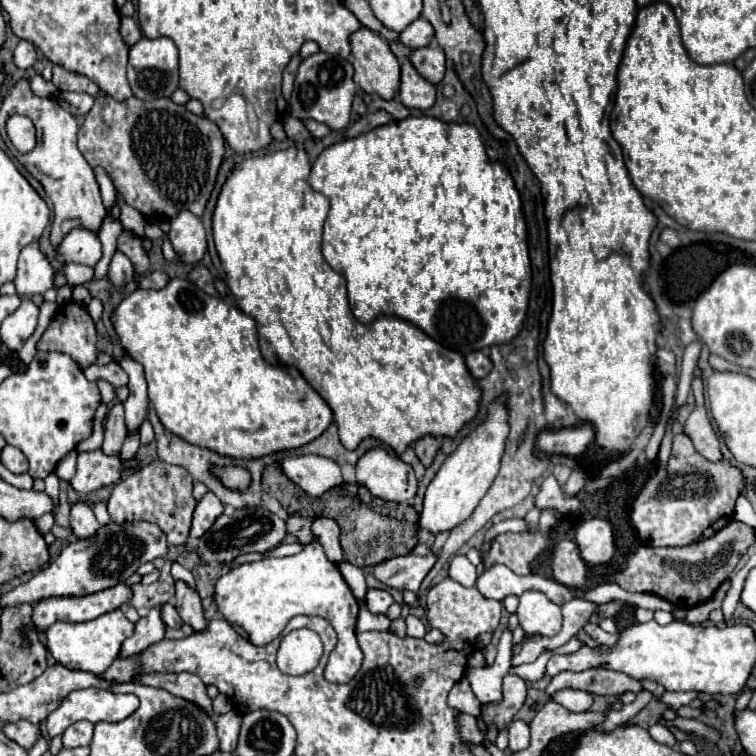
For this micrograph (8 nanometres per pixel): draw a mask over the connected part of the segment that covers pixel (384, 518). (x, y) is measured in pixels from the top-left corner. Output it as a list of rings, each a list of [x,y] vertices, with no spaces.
[[[267,465],[263,473],[263,485],[267,485],[267,493],[273,495],[287,513],[301,513],[307,517],[329,517],[335,519],[341,527],[341,547],[345,553],[345,559],[359,567],[371,567],[381,561],[387,561],[397,555],[407,555],[417,545],[417,533],[419,533],[419,513],[409,503],[393,503],[383,501],[379,497],[373,497],[365,487],[343,483],[339,487],[333,487],[321,497],[309,497],[303,489],[297,489],[293,481],[289,481],[277,465]]]

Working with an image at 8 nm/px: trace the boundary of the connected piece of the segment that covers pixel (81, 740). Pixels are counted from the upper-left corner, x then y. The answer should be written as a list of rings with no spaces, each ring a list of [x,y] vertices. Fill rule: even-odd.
[[[77,721],[63,733],[63,745],[65,747],[81,747],[89,745],[93,737],[93,723],[91,721]]]

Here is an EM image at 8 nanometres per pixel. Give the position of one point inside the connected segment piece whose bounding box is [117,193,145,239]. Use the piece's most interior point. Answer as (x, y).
(132, 220)

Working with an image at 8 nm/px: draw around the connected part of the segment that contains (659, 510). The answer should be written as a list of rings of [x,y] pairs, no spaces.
[[[675,435],[667,467],[655,467],[631,503],[631,525],[647,547],[691,545],[699,539],[713,537],[733,519],[735,499],[745,485],[745,477],[729,461],[711,463],[701,457],[687,435]]]

